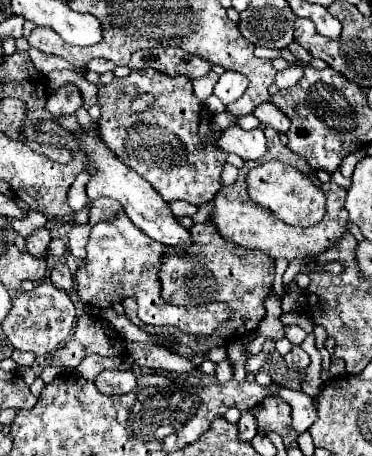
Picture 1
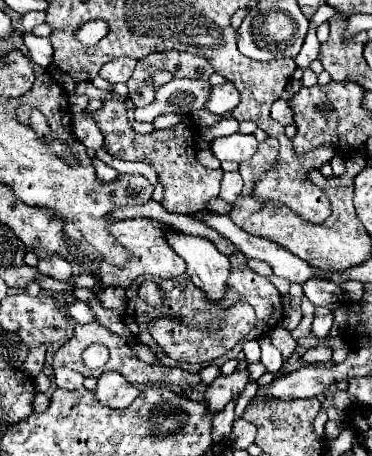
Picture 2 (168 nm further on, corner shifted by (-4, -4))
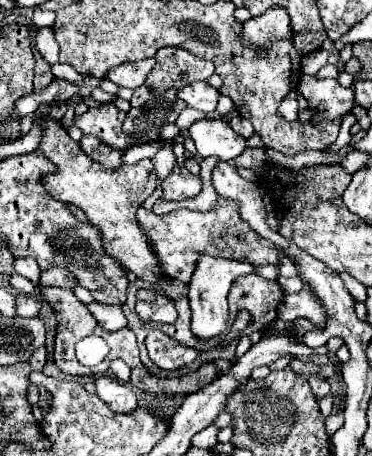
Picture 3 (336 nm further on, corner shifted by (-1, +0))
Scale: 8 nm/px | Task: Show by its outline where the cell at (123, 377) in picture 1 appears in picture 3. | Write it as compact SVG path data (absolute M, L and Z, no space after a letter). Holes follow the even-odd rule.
M103 375L95 381L97 395L111 407L115 413L129 413L137 409L137 397L135 393L125 387L121 381L117 381L111 375Z

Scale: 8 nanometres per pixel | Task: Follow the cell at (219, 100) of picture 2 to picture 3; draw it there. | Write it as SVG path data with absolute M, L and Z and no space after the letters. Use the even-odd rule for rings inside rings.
M197 81L197 83L191 83L189 87L183 87L179 89L177 97L181 101L185 101L189 107L193 109L199 109L203 113L211 113L215 111L217 107L217 97L219 97L219 91L213 89L207 81Z

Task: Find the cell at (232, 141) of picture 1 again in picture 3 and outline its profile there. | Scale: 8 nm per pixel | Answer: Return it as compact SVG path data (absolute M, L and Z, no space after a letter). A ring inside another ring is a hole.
M195 121L189 129L189 135L195 141L197 153L201 157L217 157L221 161L231 161L247 147L247 141L239 133L235 133L227 121Z

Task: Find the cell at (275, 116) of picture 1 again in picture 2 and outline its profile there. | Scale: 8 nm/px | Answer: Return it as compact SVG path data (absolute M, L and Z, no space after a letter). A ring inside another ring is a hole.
M278 99L278 101L272 105L272 113L270 113L270 117L272 117L274 121L282 123L284 127L290 125L290 123L294 123L294 119L292 119L292 109L288 107L288 103L286 103L284 99Z

